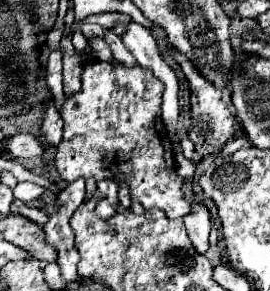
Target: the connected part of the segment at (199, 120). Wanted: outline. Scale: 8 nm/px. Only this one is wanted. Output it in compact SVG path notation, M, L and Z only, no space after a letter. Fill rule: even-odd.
M174 53L176 61L182 65L182 71L186 75L186 79L190 81L190 105L192 105L192 129L188 133L190 141L194 143L196 151L200 155L212 155L212 153L218 153L220 147L234 137L236 133L236 117L232 115L230 107L222 101L222 91L216 89L210 81L206 81L194 67L192 63L182 55L182 53Z

